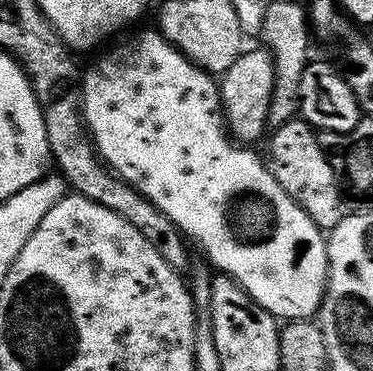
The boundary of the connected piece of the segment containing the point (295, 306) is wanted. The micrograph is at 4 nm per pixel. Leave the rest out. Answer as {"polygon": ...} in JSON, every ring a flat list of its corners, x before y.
{"polygon":[[157,29,142,31,139,35,132,36,127,43,122,43,119,47,112,48,111,51,105,51,101,52,103,55,90,68,88,66,85,68,82,77,82,118,86,120,86,129,90,133,99,159,115,175,120,176,128,185,135,187,148,201,152,201,152,205,156,205,156,209,160,209,160,213,167,215,183,236,193,246,195,243,210,258,209,266,215,272,229,275,231,279,236,280,258,304,264,309,268,309,268,313,272,313,282,321,306,321,317,316,322,299,326,296,326,274,330,271,326,252,327,236,324,234,323,228,314,224,306,216,304,209,300,209,300,205,296,205,296,201,292,201,292,197,288,197,288,193,284,193,284,189,264,162,263,156,261,159,254,149,246,145,239,145,228,134,222,118,222,98,218,96,218,83,215,76,191,63,190,58,175,49]]}

